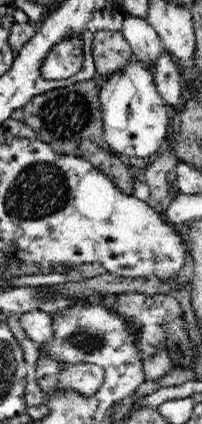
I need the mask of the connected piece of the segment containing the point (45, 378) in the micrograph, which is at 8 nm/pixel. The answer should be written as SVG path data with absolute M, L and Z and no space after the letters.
M39 352L35 381L43 393L53 393L53 389L75 389L77 393L93 394L101 389L105 370L95 364L57 364L51 356Z

